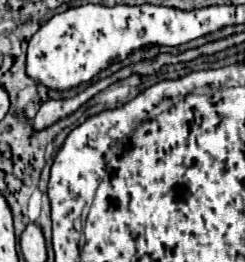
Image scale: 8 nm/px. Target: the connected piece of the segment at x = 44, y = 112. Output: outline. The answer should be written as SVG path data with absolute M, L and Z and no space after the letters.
M124 67L124 69L116 71L116 73L112 73L110 77L100 79L98 83L92 83L90 87L86 87L82 93L78 93L78 95L74 95L74 97L66 97L66 99L48 99L48 101L44 101L42 107L40 107L40 111L38 111L38 115L32 119L34 129L50 127L50 125L56 123L58 119L70 115L70 113L76 111L80 105L84 105L92 95L96 95L96 93L102 91L102 89L106 89L106 87L112 85L114 81L128 77L132 71L134 71L134 67Z

